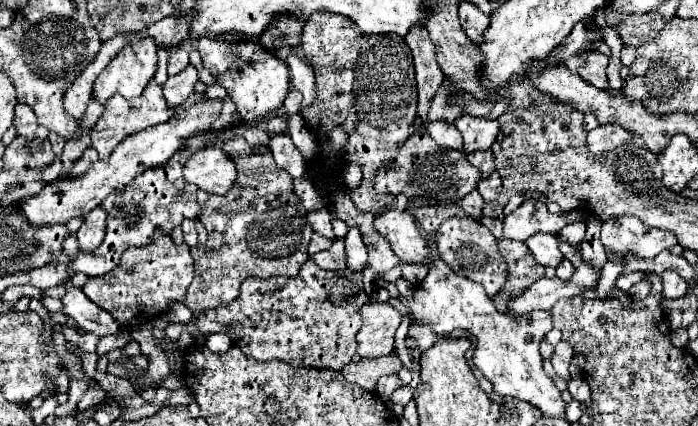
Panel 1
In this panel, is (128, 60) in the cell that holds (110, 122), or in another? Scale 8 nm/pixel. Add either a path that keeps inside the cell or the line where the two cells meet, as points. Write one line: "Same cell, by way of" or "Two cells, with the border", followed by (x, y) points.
Two cells, with the border (105, 105), (115, 95), (124, 97), (125, 101), (133, 101), (134, 98), (142, 97), (146, 86), (153, 79)

